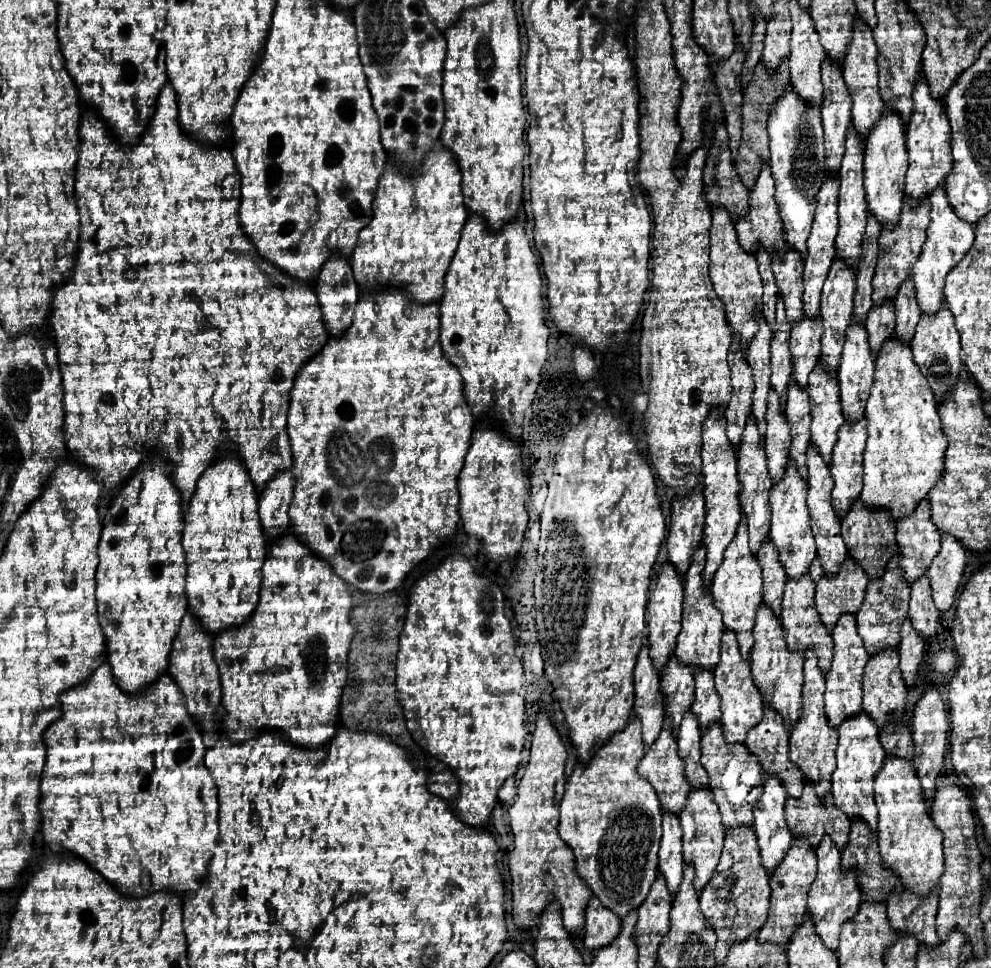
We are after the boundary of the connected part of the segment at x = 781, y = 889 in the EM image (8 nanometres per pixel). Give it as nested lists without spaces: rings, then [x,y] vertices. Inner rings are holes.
[[[796,836],[790,850],[784,856],[784,860],[778,864],[778,868],[770,876],[770,888],[772,888],[770,912],[768,912],[766,924],[758,932],[758,940],[776,942],[782,946],[790,940],[796,926],[804,920],[808,890],[810,890],[810,884],[814,882],[814,878],[816,878],[816,854],[804,836]]]

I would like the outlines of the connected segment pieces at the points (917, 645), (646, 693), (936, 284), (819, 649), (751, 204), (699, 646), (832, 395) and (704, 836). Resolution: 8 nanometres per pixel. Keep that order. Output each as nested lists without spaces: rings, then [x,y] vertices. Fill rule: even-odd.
[[[906,618],[900,630],[900,644],[898,644],[898,654],[900,654],[900,670],[902,676],[906,680],[908,686],[912,686],[916,682],[916,672],[918,672],[918,664],[922,660],[922,648],[924,648],[924,640],[922,636],[918,636],[918,632],[912,628],[912,622]]]
[[[644,644],[638,654],[634,686],[636,686],[634,712],[636,716],[642,718],[642,738],[644,744],[650,746],[662,730],[664,704],[660,704],[660,676],[652,664],[652,658],[648,656],[648,644]]]
[[[938,186],[930,194],[930,204],[932,204],[932,212],[930,212],[930,224],[926,228],[928,238],[922,246],[922,254],[920,254],[918,262],[912,268],[912,278],[916,284],[916,298],[920,302],[920,310],[928,312],[928,314],[932,314],[940,308],[940,302],[944,298],[946,274],[962,260],[962,256],[972,248],[972,242],[974,242],[972,224],[968,224],[966,220],[958,220],[958,216],[954,214],[954,208],[948,204],[948,196],[942,186]]]
[[[808,572],[804,576],[796,578],[796,580],[788,578],[786,590],[784,590],[784,598],[782,598],[780,620],[782,620],[782,626],[786,630],[788,648],[790,650],[806,650],[808,646],[812,646],[816,650],[820,670],[828,672],[828,666],[832,662],[834,640],[832,640],[830,630],[824,628],[824,624],[820,624],[820,614],[816,612],[816,602],[814,602],[814,580],[812,580],[812,576]]]
[[[764,162],[764,168],[758,174],[748,198],[748,212],[740,220],[736,220],[738,240],[748,252],[756,252],[758,244],[768,248],[768,252],[772,252],[774,248],[784,248],[784,232],[774,192],[776,186],[772,172],[768,168],[768,162]]]
[[[700,544],[694,550],[692,564],[686,572],[686,586],[684,586],[684,606],[682,606],[682,630],[678,634],[676,644],[676,658],[680,658],[684,664],[700,666],[700,668],[714,668],[720,660],[720,638],[724,632],[724,624],[720,624],[720,612],[716,612],[716,606],[712,604],[712,592],[704,584],[704,560],[706,552]]]
[[[818,360],[816,370],[810,372],[806,390],[812,404],[812,444],[818,446],[824,462],[830,464],[832,448],[836,444],[836,432],[846,420],[842,414],[836,372],[828,372],[824,360]]]
[[[692,788],[688,792],[686,806],[680,812],[680,824],[684,828],[682,854],[684,854],[686,862],[694,864],[694,868],[696,868],[694,886],[696,886],[696,890],[702,890],[718,864],[718,858],[722,852],[722,840],[724,840],[724,826],[720,820],[720,812],[718,812],[716,802],[712,800],[712,792],[708,788]]]

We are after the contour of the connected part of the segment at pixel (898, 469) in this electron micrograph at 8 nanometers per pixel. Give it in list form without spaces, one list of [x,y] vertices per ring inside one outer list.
[[[896,336],[888,338],[876,356],[866,420],[868,440],[864,452],[864,490],[860,498],[870,508],[888,508],[894,520],[898,520],[908,516],[940,478],[948,440],[942,434],[936,400],[928,382],[912,360],[912,348]]]

